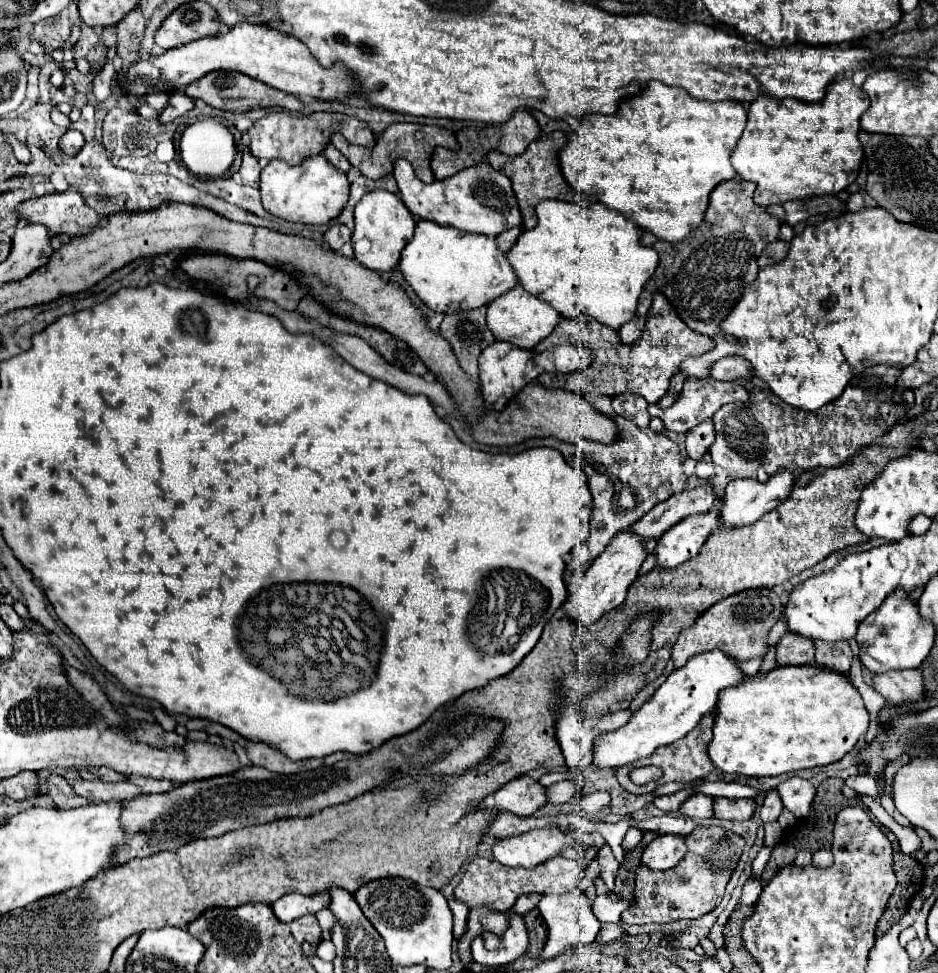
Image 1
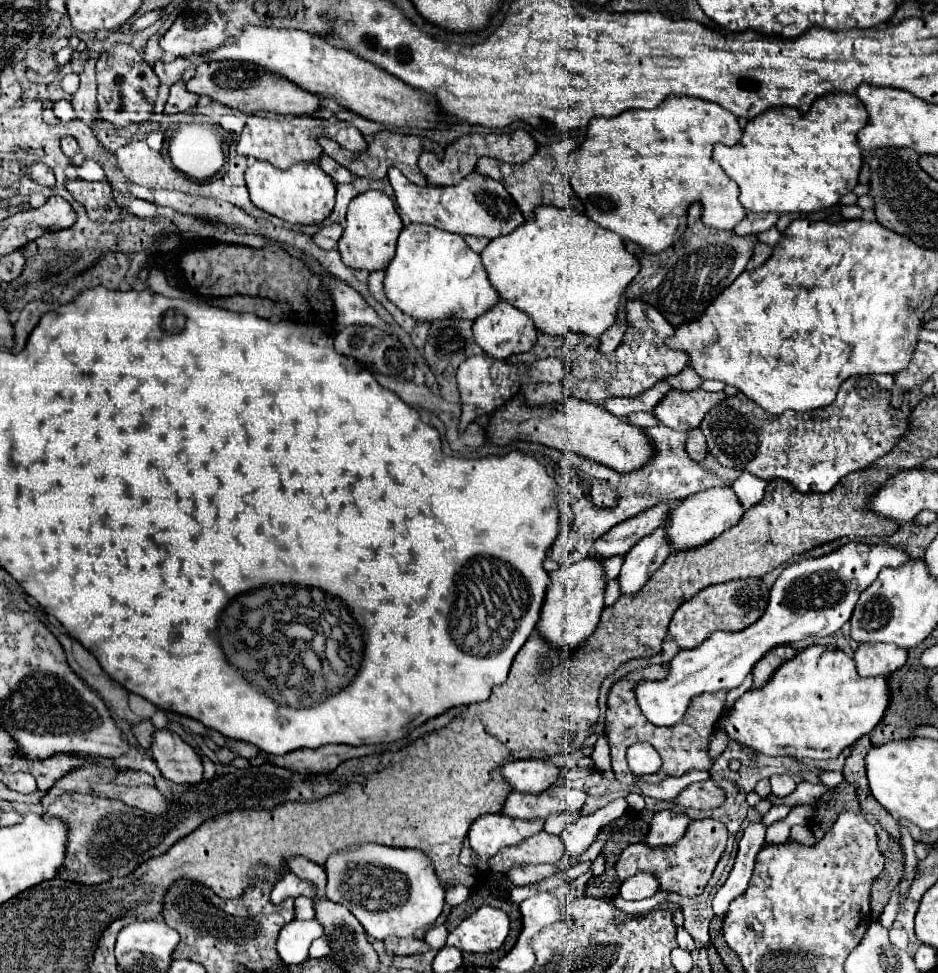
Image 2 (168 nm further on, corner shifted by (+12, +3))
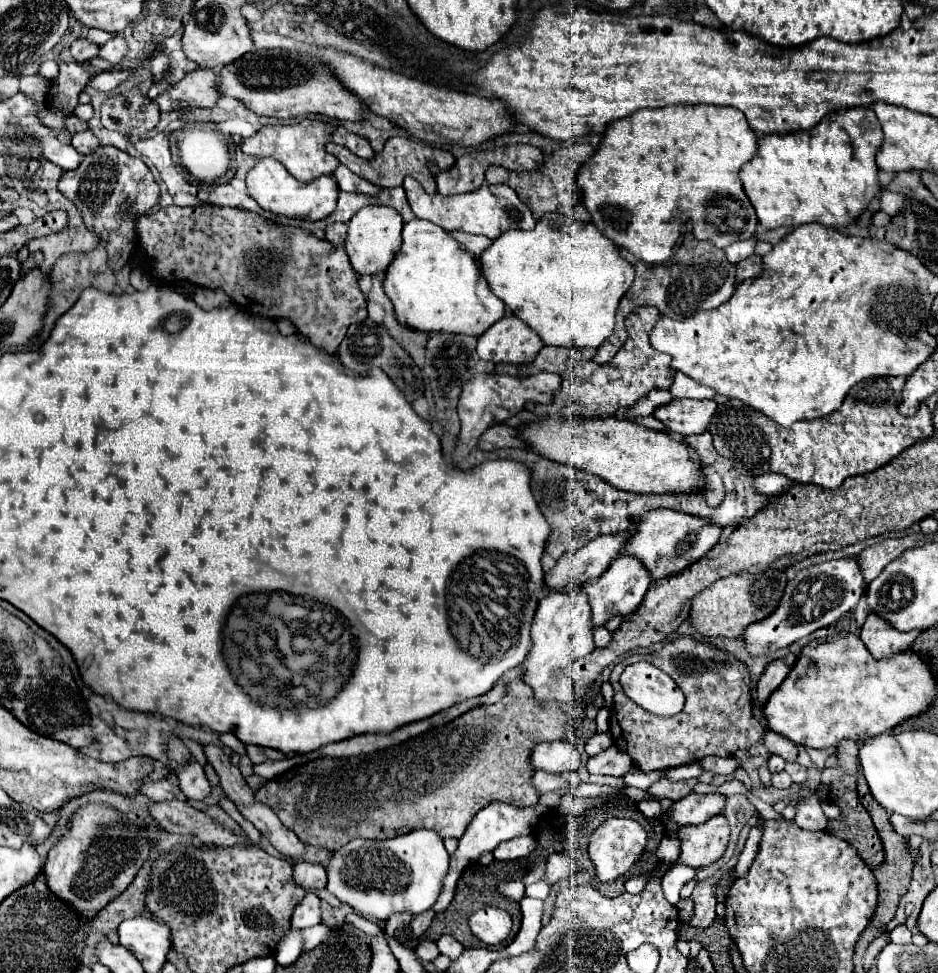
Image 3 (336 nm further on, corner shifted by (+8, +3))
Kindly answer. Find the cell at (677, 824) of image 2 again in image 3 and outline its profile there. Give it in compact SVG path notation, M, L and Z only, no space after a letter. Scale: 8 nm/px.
M688 794L688 798L682 798L680 802L674 802L670 810L664 816L664 822L676 824L676 826L690 826L690 824L702 824L710 820L712 816L720 814L724 806L724 796L720 794Z

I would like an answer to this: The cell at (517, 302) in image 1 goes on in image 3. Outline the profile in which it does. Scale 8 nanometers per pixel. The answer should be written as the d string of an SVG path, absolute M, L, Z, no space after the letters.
M506 314L478 338L476 350L482 360L490 360L494 364L528 364L536 358L542 346L544 342L528 324L514 314Z

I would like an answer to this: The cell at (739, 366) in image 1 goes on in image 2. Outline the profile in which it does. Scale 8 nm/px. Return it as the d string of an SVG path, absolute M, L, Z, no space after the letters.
M686 366L680 374L668 376L666 380L668 380L668 384L670 384L674 390L694 390L694 388L698 388L698 386L702 384L700 376L694 374L694 370L688 368L688 366Z

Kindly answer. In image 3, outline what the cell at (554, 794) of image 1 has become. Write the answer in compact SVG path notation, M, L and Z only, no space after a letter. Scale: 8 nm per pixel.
M610 746L600 756L594 756L588 760L588 772L590 774L604 774L604 776L616 776L622 778L630 770L630 760L622 750L616 750L616 746Z

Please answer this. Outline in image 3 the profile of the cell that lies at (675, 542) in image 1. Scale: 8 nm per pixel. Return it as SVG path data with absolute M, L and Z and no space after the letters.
M620 554L620 556L610 564L610 570L604 572L604 574L598 578L596 584L584 588L584 592L586 592L588 598L590 598L594 626L606 624L608 618L614 616L614 614L622 614L622 616L632 614L632 612L640 606L640 602L642 602L648 586L650 586L648 568L644 570L644 564L642 564L638 558L634 558L632 554Z

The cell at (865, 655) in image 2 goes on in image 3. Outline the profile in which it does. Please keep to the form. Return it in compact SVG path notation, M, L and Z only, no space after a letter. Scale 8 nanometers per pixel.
M868 614L860 638L864 642L864 646L868 648L868 652L876 658L888 658L900 652L910 650L912 642L916 640L920 632L912 632L912 634L896 634L896 630L888 630L888 626L884 626L884 622L880 622L880 618L872 618L872 614Z

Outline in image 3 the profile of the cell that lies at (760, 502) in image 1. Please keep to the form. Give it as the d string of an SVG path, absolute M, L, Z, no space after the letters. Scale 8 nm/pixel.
M660 508L644 514L644 518L636 524L636 534L632 534L624 550L640 558L640 562L650 570L652 580L656 580L656 578L678 574L684 568L688 568L692 562L700 560L720 540L720 534L722 534L722 526L712 520L694 514L684 514L678 510Z

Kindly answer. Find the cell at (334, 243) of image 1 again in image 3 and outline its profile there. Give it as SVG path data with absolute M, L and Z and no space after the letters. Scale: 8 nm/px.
M330 224L330 226L326 226L326 240L330 242L330 244L342 244L344 242L344 238L346 238L346 224Z

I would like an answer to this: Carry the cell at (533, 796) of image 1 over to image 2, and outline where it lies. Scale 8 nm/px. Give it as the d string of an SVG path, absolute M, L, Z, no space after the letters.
M546 758L516 760L506 764L502 772L514 790L534 792L534 794L540 794L542 790L556 784L562 774L562 770Z

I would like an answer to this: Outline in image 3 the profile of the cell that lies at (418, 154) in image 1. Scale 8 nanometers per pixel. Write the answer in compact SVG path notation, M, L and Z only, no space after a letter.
M400 136L386 140L384 150L382 150L374 160L362 160L362 158L358 158L356 154L352 154L348 148L344 148L344 146L340 146L340 144L334 144L334 142L328 142L328 144L326 144L326 150L328 150L330 154L334 154L334 156L336 156L344 166L348 166L354 174L366 178L368 182L372 182L372 184L376 184L376 186L380 186L380 188L402 186L404 176L412 176L412 178L416 178L430 194L436 192L436 188L434 188L434 178L432 178L432 174L430 174L430 170L428 170L428 166L426 166L428 160L434 162L434 164L438 164L440 170L448 170L448 168L454 164L454 160L456 160L448 150L432 148L432 146L426 146L426 144L422 144L422 142L416 142L416 140L410 140L410 138L400 138Z

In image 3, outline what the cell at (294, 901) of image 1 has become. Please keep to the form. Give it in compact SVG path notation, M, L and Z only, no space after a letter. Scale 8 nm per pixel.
M310 862L294 864L292 882L298 884L298 886L302 886L304 890L326 888L326 870L324 870L324 866L310 864Z

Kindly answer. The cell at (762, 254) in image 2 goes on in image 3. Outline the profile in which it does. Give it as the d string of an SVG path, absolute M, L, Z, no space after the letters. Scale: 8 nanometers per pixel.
M752 254L746 260L738 262L738 274L736 274L736 278L738 278L738 282L742 282L742 280L758 276L760 272L762 272L762 256Z

